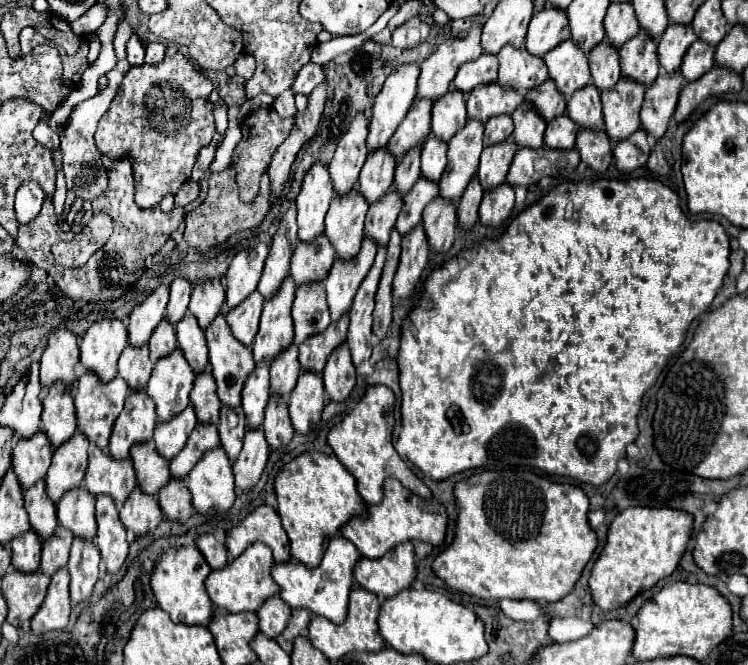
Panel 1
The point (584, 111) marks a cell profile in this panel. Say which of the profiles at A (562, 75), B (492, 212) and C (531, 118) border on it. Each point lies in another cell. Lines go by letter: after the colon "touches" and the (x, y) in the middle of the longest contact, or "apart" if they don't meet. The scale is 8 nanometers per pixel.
A: touches (578, 89)
B: apart
C: apart

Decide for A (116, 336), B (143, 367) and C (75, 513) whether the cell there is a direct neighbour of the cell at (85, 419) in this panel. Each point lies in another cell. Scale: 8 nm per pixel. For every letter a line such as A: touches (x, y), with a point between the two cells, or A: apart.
A: touches (101, 377)
B: touches (124, 381)
C: apart

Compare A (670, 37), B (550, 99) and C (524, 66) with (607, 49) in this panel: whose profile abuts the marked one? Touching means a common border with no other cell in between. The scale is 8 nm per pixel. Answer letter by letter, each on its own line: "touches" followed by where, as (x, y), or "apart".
A: apart
B: apart
C: apart

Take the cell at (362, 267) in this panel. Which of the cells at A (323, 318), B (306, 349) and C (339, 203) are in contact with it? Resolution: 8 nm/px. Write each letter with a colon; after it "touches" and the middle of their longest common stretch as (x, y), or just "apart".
A: touches (326, 300)
B: touches (339, 316)
C: touches (355, 254)

